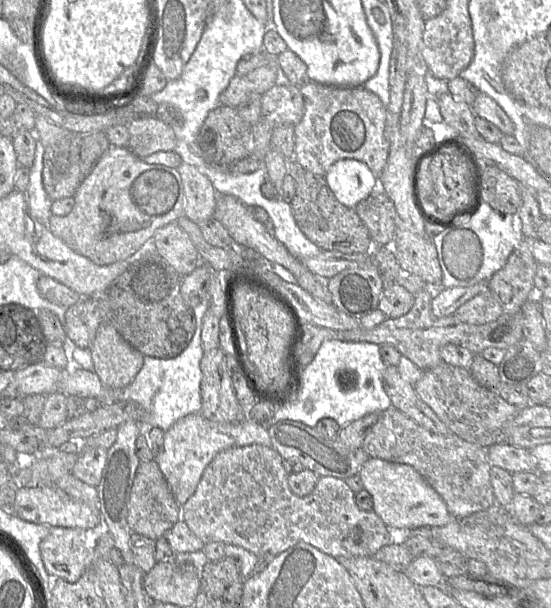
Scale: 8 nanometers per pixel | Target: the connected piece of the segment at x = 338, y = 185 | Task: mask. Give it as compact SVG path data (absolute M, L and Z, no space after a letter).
M356 159L337 161L324 179L336 199L351 209L379 186L379 178L364 162Z

